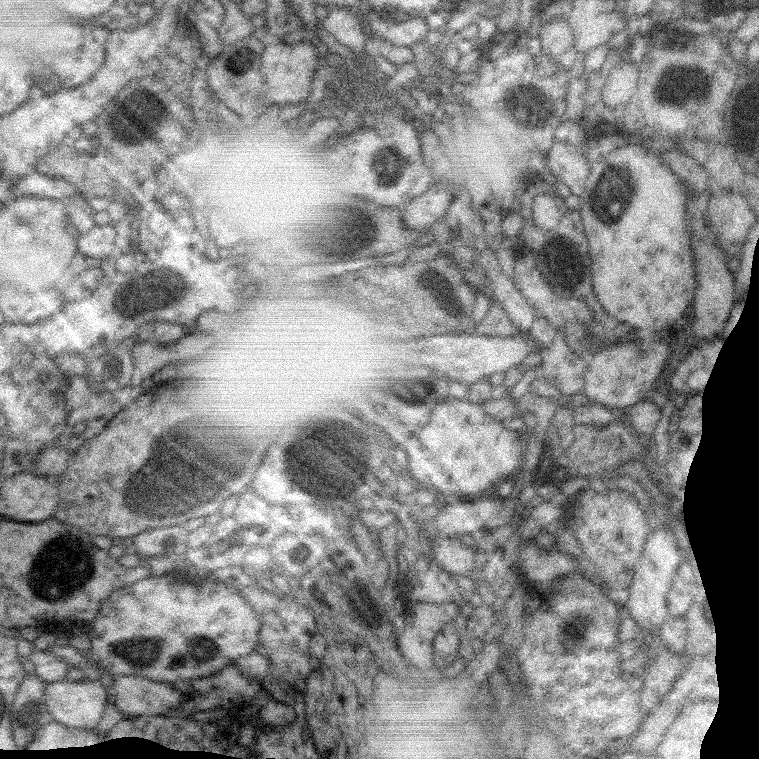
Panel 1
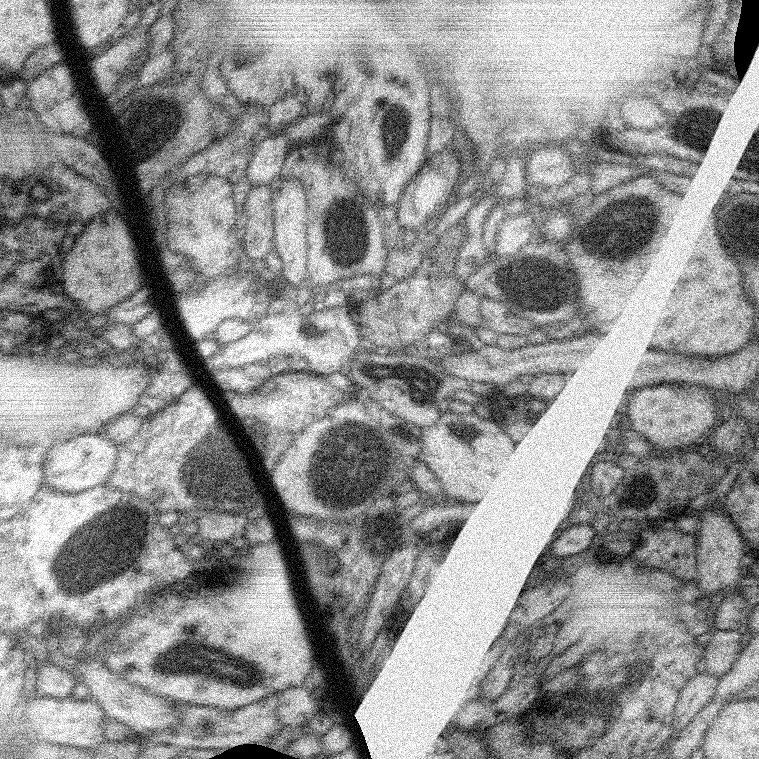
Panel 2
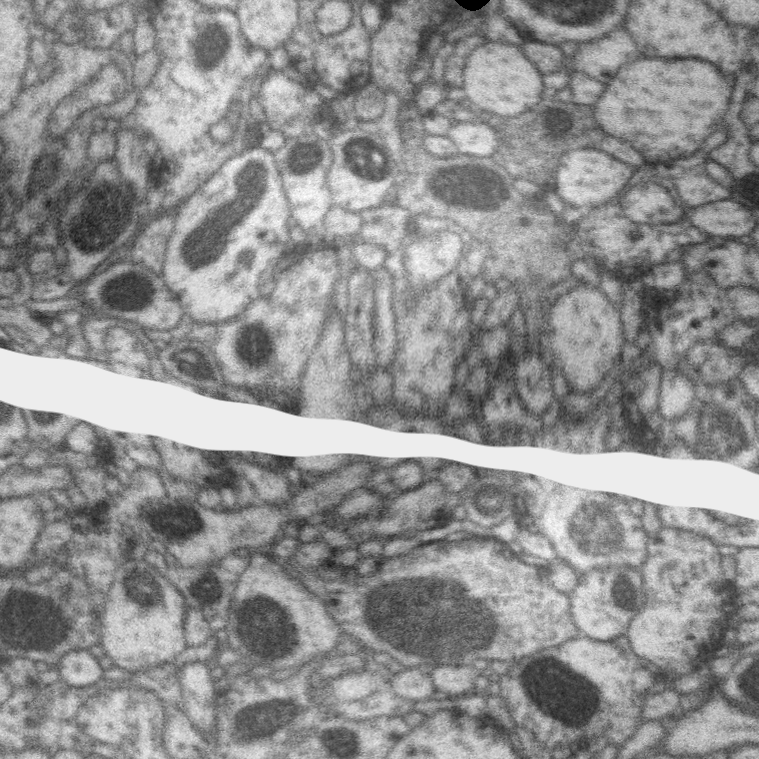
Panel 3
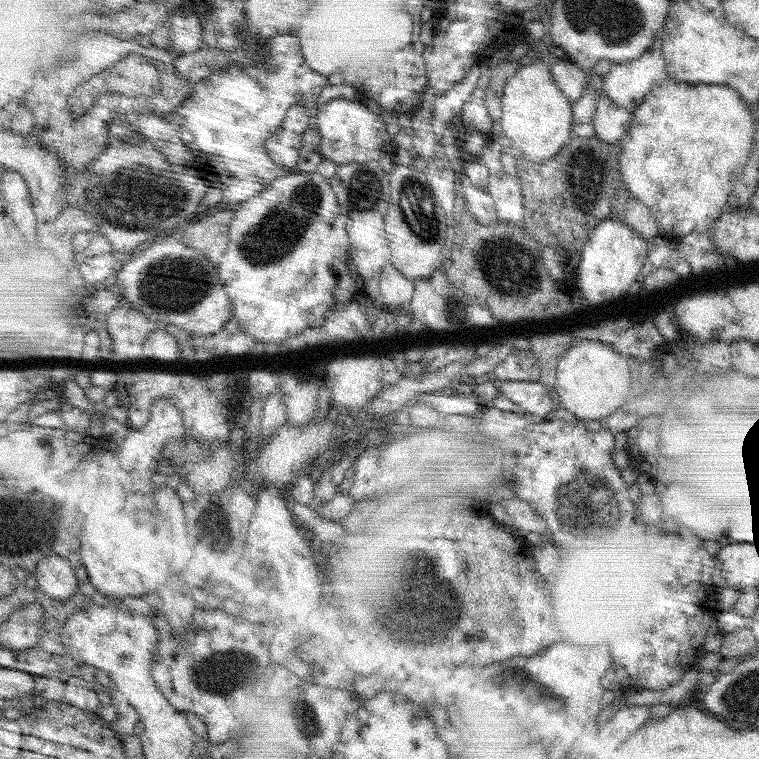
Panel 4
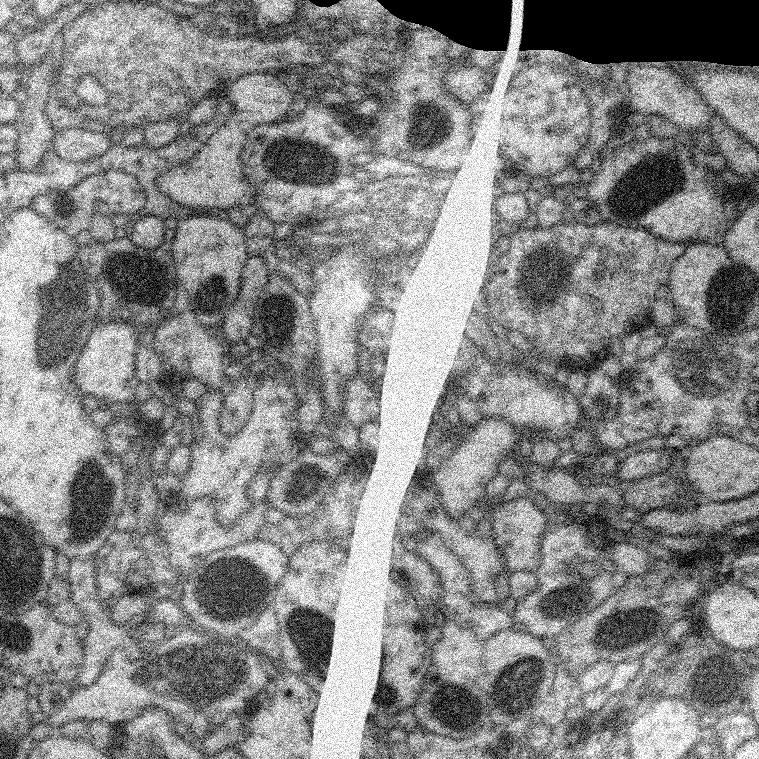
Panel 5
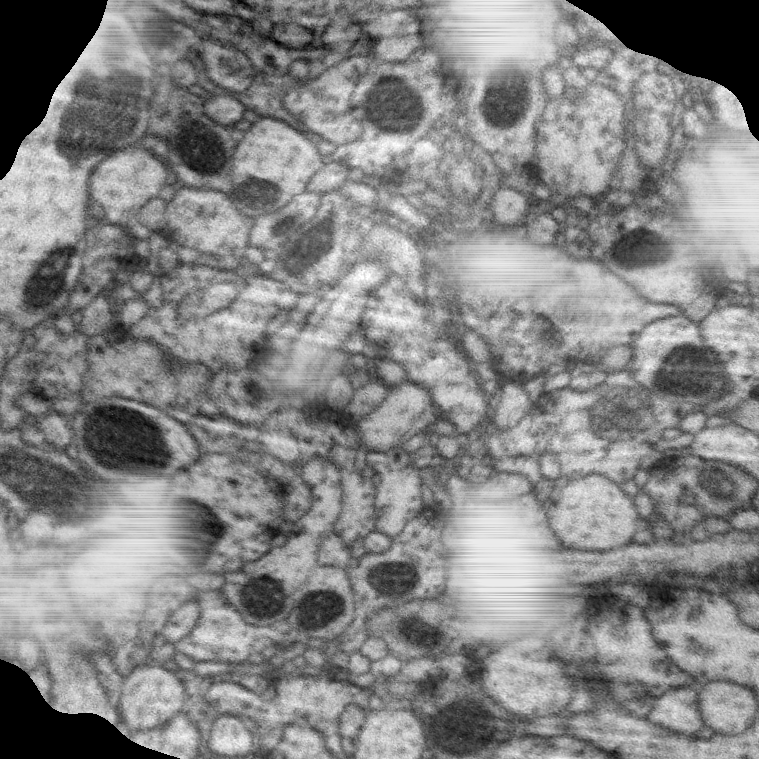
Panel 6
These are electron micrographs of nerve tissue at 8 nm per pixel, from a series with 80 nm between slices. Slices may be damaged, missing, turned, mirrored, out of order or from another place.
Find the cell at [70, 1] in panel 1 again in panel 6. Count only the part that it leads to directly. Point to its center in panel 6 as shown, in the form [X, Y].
[387, 739]

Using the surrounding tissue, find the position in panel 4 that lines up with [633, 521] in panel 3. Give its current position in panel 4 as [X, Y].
[629, 504]

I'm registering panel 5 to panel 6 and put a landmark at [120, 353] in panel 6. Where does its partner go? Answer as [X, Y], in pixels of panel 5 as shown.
[188, 514]

